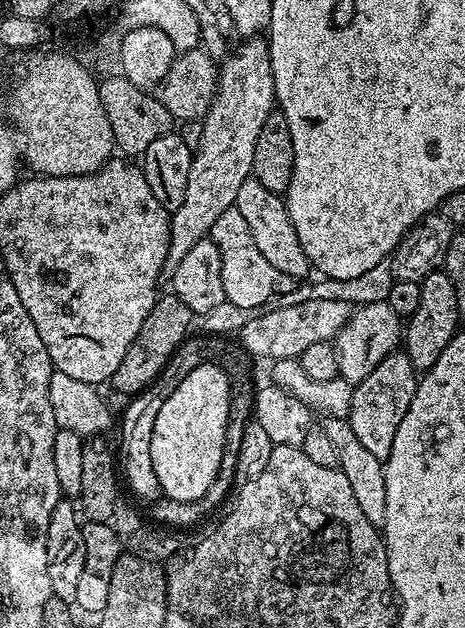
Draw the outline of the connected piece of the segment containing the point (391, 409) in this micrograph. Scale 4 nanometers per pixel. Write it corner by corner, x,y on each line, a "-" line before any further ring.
395,351
380,359
371,373
360,384
353,386
348,418
352,432
368,452
384,463
392,451
392,439
396,439
400,419
404,419
404,415
408,415
408,407
412,407
412,395
416,395
419,380
419,370
412,367
405,351

